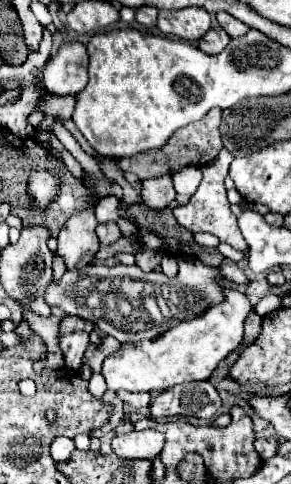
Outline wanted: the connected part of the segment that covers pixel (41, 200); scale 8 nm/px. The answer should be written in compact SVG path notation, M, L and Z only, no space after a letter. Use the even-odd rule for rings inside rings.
M34 171L28 181L28 193L34 195L36 207L46 209L60 189L58 185L60 181L54 177L54 171Z

